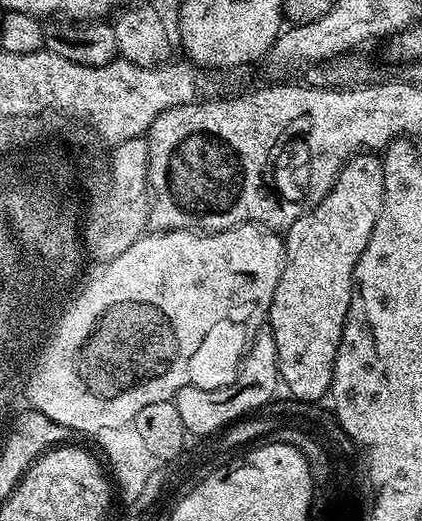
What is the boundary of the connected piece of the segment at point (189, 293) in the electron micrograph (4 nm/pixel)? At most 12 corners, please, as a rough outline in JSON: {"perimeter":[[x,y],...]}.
{"perimeter":[[261,224],[140,236],[54,321],[77,434],[237,378],[283,273]]}

